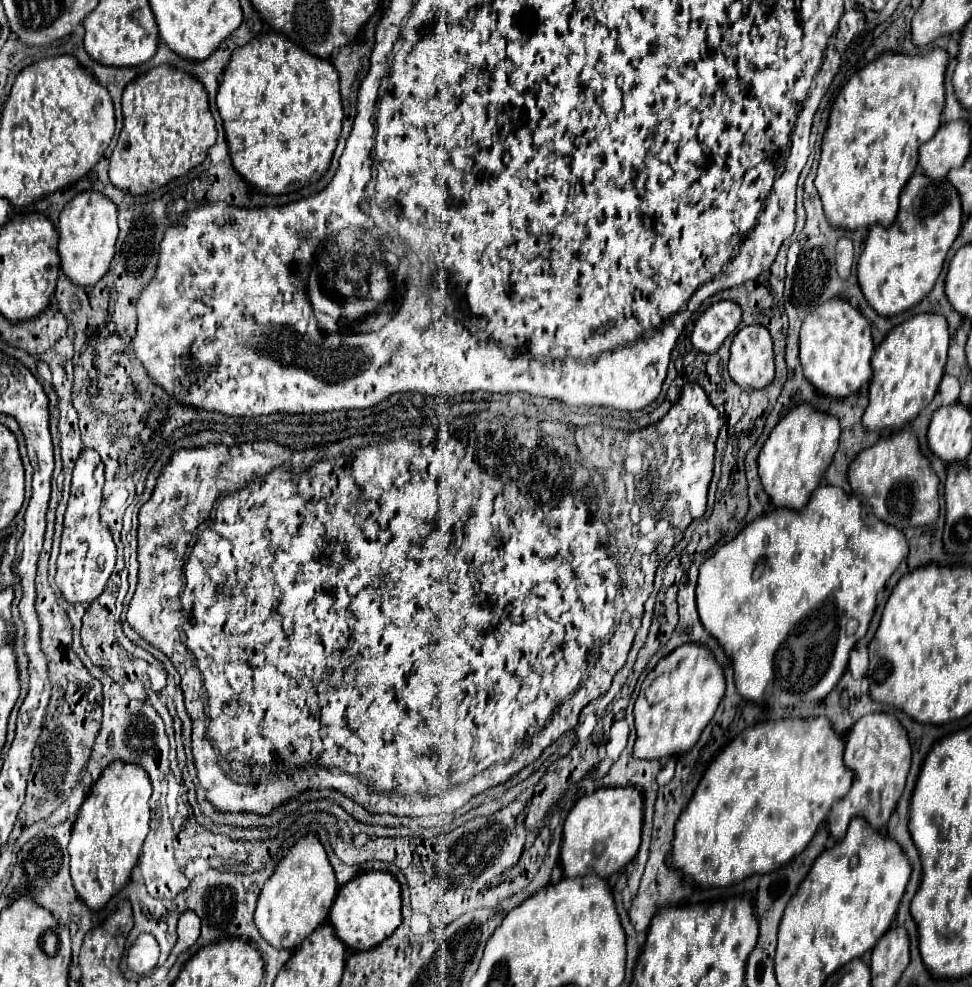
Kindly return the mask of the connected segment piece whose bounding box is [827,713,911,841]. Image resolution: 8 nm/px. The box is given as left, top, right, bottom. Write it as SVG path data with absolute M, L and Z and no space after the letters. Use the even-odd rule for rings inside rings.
M887 713L863 715L851 727L851 731L847 735L845 765L855 773L853 787L847 793L847 797L833 803L829 819L827 819L829 821L829 831L837 841L843 839L849 821L857 815L865 817L875 831L881 831L887 825L889 815L893 813L893 809L895 809L895 805L897 805L897 801L903 793L905 777L907 777L909 765L911 765L911 745L909 745L909 737L907 737L905 727L899 723L899 719L895 715L887 715ZM867 735L877 737L879 749L867 749L863 757L855 757L855 751L865 745Z

